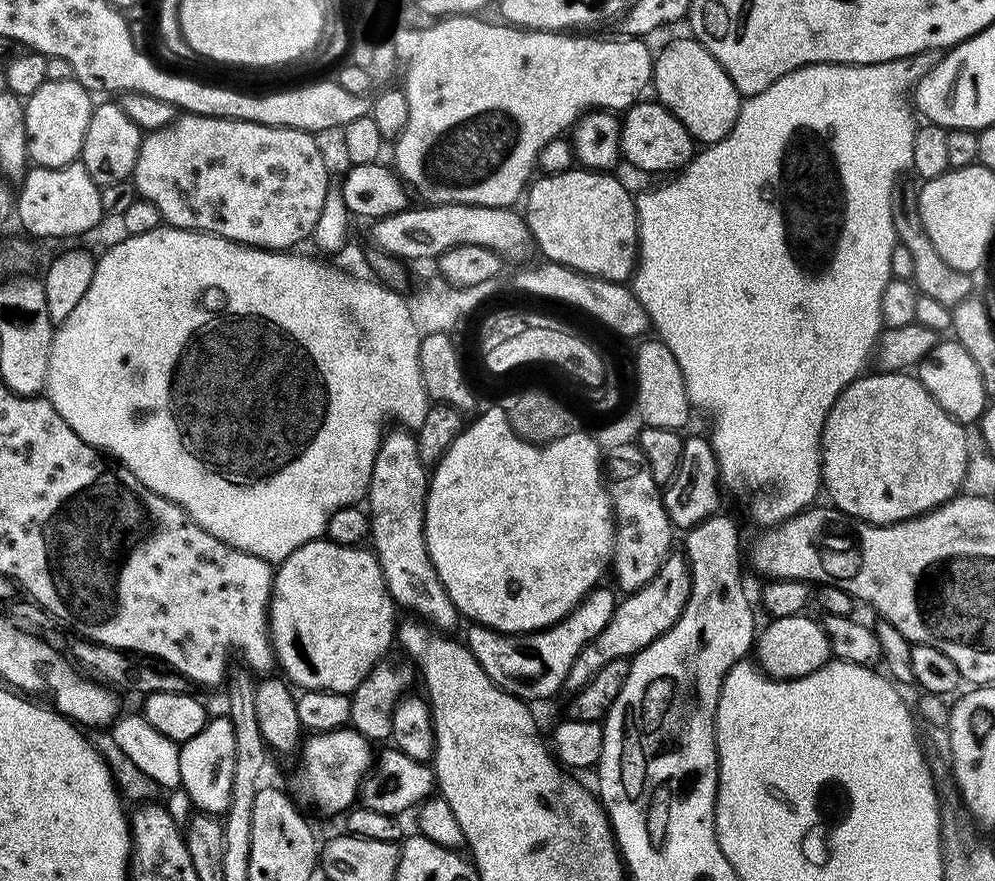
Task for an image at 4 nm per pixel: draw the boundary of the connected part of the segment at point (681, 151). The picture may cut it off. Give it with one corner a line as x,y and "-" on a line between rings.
637,102
623,113
620,120
620,156
644,172
668,172
675,174
692,161
694,141
673,112
663,104

